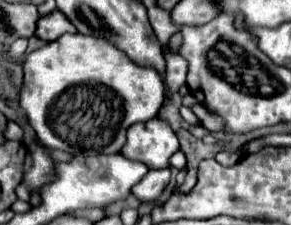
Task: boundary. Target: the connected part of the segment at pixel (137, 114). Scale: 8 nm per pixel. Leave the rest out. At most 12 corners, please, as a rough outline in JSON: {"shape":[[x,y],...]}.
{"shape":[[104,39],[24,59],[20,107],[70,155],[118,153],[164,81]]}

